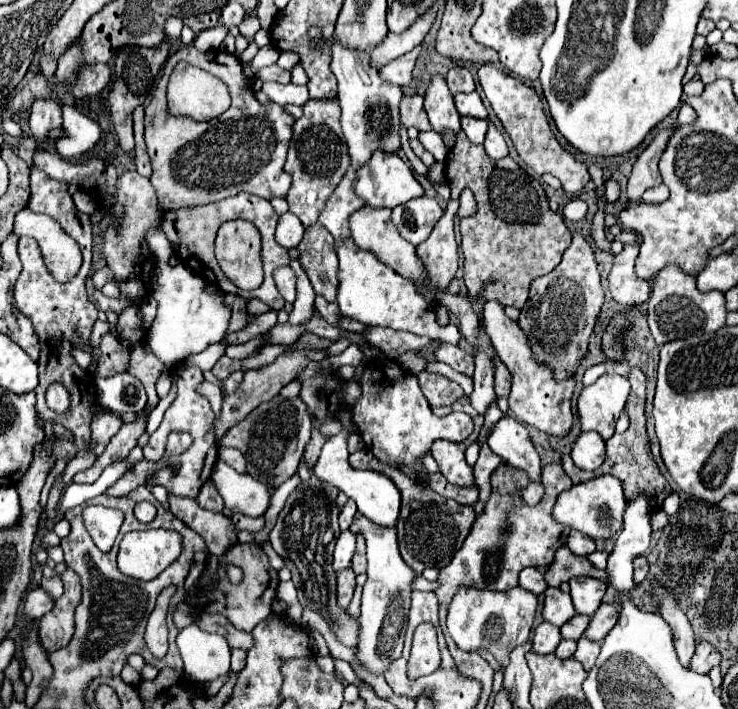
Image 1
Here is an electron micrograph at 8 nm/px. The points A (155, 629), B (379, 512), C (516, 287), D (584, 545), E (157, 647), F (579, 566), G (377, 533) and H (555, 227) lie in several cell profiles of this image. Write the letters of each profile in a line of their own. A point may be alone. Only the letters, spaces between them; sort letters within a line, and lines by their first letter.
A E
B
C H
D
F
G

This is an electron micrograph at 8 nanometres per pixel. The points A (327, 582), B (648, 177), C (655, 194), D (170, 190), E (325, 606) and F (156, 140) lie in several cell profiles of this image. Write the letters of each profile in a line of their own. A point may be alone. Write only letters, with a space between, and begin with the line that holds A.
A E
B
C
D F

